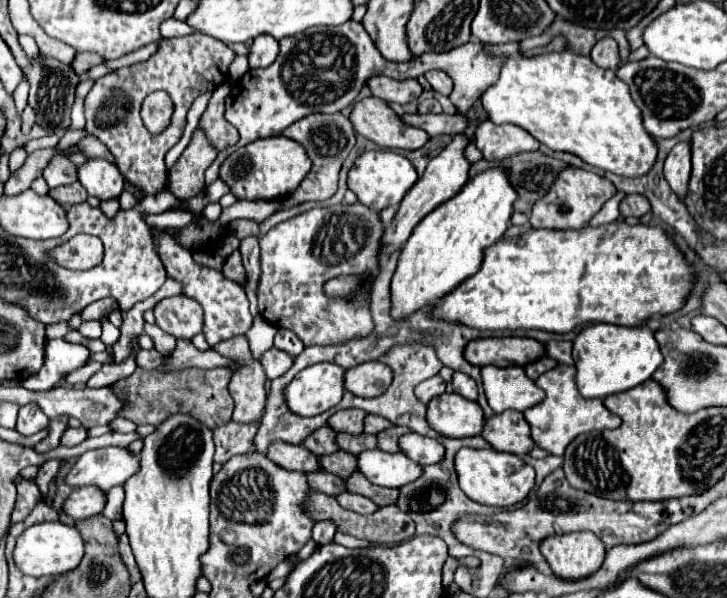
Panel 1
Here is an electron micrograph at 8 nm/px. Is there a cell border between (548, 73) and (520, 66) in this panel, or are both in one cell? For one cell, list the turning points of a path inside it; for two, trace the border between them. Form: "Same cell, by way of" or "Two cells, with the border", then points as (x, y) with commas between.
Same cell, by way of (536, 67)

